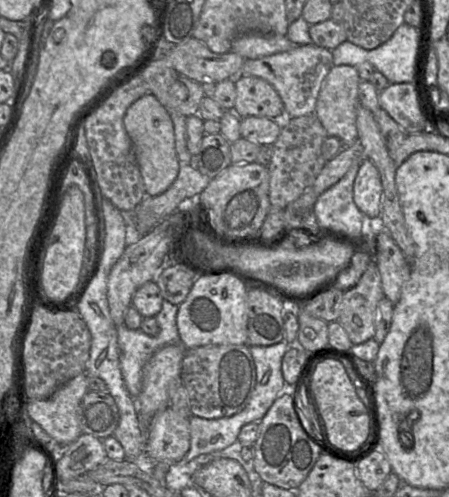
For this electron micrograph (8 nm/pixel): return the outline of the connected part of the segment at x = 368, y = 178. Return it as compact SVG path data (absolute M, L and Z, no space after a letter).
M361 158L359 170L353 184L353 201L367 217L381 214L382 183L378 169L367 158Z

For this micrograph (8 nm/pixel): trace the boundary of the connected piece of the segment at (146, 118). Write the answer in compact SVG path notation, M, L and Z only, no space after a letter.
M147 93L128 107L123 124L133 144L146 196L163 193L177 178L180 167L175 148L173 122L169 113L154 95Z

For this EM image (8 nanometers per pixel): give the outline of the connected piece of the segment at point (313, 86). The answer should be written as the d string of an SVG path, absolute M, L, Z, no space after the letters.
M312 43L296 46L287 52L245 59L239 75L251 75L269 82L284 103L285 117L295 118L314 114L321 84L333 67L331 51Z

